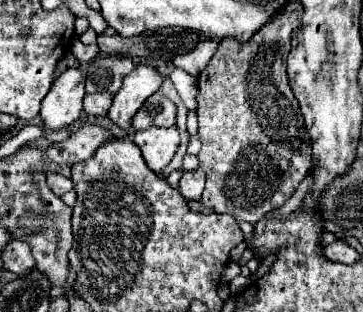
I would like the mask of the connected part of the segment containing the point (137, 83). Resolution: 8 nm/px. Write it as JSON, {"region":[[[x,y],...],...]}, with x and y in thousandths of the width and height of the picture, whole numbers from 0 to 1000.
{"region":[[[380,202],[369,215],[369,228],[353,234],[353,247],[336,260],[336,279],[325,285],[325,298],[314,304],[298,375],[364,439],[369,420],[358,407],[358,388],[364,388],[369,362],[391,343],[391,330],[419,298],[430,298],[441,285],[446,260],[452,260],[452,247],[419,208]]]}

